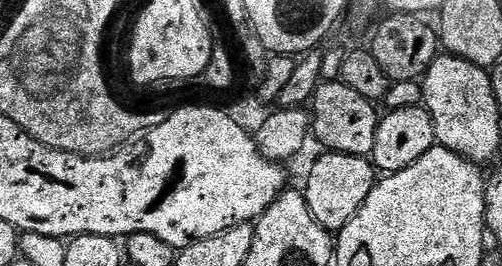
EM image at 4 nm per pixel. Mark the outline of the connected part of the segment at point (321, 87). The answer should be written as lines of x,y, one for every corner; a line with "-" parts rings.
333,78
330,84
325,83
318,83
311,93
311,104
313,100
313,108
311,107
311,132
315,140
317,136
318,142
323,146
322,149
330,152
372,157
379,119
379,112
373,109
376,108
374,101
363,98
363,94
358,94
355,90
351,90
351,86
341,83
340,79

